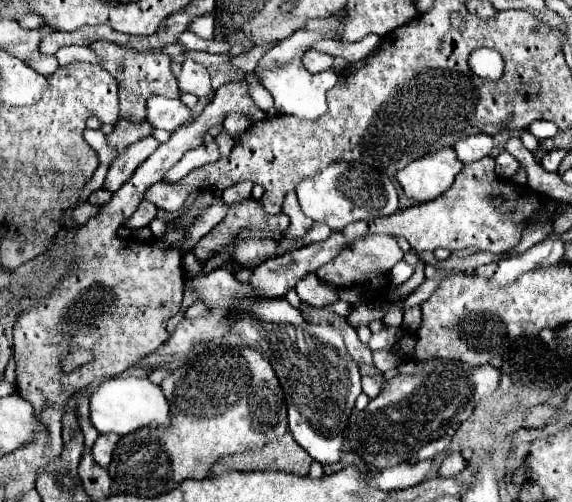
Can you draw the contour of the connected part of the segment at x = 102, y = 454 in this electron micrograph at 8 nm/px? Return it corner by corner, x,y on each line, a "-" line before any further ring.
101,434
95,444
93,444
93,458
99,466
107,468
109,462
111,462
111,456
113,456
113,450
117,446
117,442
121,440
119,434

